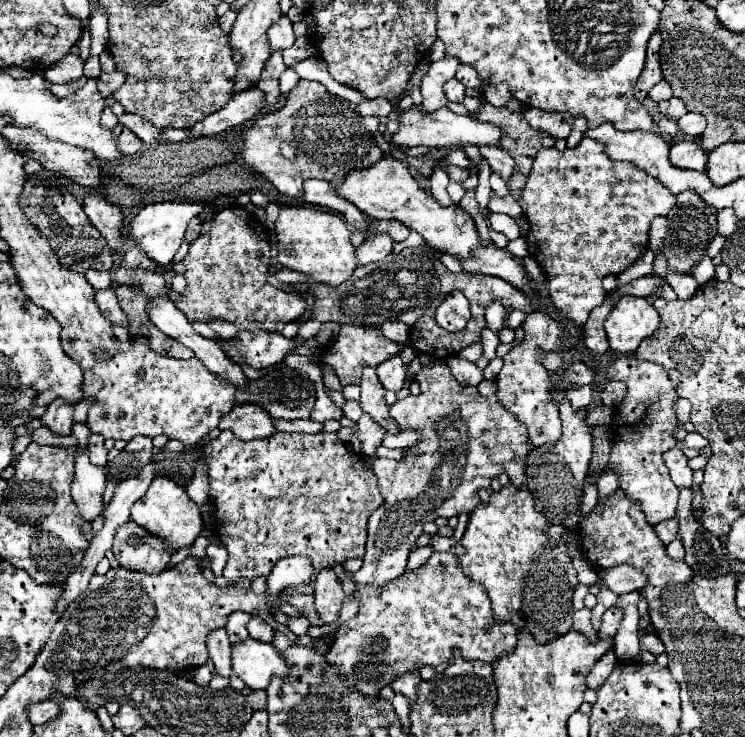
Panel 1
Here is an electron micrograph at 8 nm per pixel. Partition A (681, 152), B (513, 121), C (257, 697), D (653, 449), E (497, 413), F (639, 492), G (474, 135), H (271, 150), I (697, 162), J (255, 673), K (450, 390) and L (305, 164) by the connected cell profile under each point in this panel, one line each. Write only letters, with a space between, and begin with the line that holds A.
A I
B
C
D F
E K
G
H L
J

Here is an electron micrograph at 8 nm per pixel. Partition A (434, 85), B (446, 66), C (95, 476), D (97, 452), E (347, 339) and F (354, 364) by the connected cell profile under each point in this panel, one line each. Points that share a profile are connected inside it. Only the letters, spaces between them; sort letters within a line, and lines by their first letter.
A B
C
D
E F

